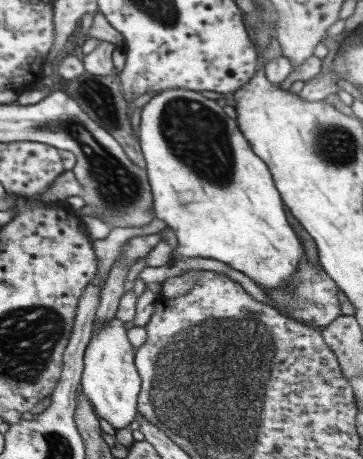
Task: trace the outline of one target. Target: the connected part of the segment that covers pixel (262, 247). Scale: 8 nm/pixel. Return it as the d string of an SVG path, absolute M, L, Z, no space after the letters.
M172 89L155 93L146 98L141 105L139 143L147 162L147 176L150 178L155 202L155 219L164 221L176 234L178 246L172 250L172 255L170 255L172 259L178 260L180 257L214 258L214 260L225 262L230 268L248 276L262 290L276 292L280 288L284 288L284 290L292 288L296 270L300 268L298 260L302 258L304 250L302 250L302 244L300 244L298 236L294 234L294 230L290 228L290 224L286 220L286 210L284 210L284 204L282 204L283 197L279 190L274 188L273 176L270 176L267 163L251 147L250 141L240 130L237 120L234 120L234 117L228 118L225 110L222 110L222 106L218 106L214 102L214 96L186 89Z

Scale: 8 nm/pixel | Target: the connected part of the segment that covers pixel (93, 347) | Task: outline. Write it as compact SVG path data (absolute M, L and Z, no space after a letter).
M114 317L99 326L91 336L87 348L86 370L82 388L100 418L107 420L115 430L126 428L136 418L136 402L139 402L142 377L134 366L134 348L126 336L128 326Z

